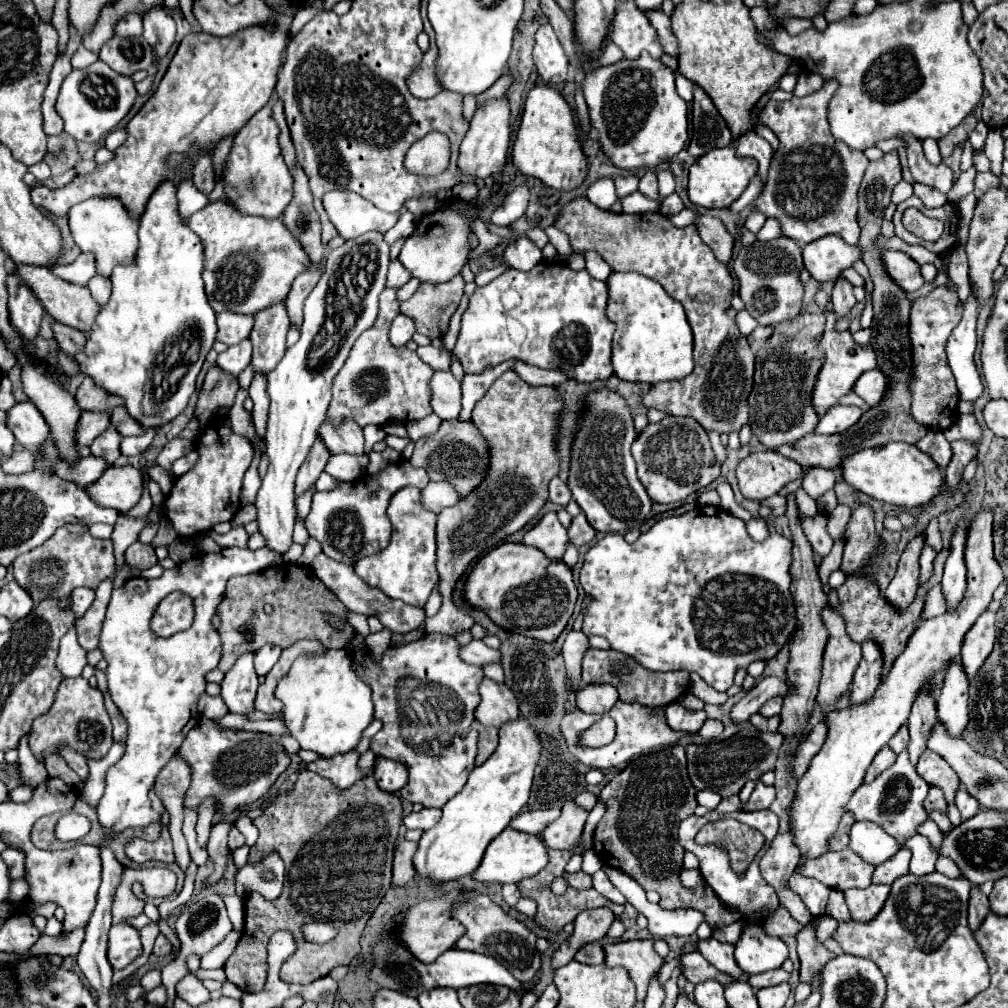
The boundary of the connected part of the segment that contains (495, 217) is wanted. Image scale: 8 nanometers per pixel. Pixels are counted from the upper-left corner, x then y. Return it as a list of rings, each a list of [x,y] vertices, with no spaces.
[[[518,186],[512,194],[506,196],[504,204],[492,212],[488,224],[512,226],[520,216],[524,216],[526,206],[528,206],[528,198],[530,198],[528,186]]]

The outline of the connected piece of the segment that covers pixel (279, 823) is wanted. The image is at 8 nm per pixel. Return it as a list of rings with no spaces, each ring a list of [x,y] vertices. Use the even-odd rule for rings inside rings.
[[[302,770],[292,792],[278,796],[264,810],[264,816],[254,820],[260,836],[252,846],[252,858],[260,852],[278,852],[288,874],[280,898],[270,902],[256,892],[246,896],[244,936],[224,966],[228,980],[242,992],[260,992],[267,979],[268,938],[278,930],[288,930],[298,946],[282,966],[284,982],[310,984],[329,975],[336,964],[350,964],[360,952],[358,938],[366,920],[392,882],[392,854],[400,824],[402,800],[380,790],[372,776],[340,792],[330,780]],[[314,914],[328,914],[328,920],[338,920],[340,934],[332,944],[318,946],[300,940],[300,924],[316,920]]]

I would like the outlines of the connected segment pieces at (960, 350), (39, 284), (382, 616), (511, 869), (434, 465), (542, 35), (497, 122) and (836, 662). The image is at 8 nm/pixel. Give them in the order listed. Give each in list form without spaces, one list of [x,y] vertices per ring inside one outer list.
[[[970,296],[966,306],[964,306],[962,320],[954,328],[952,336],[948,338],[948,348],[946,348],[948,362],[950,362],[950,368],[952,368],[954,378],[956,378],[958,394],[962,400],[968,400],[972,404],[984,392],[984,386],[980,382],[980,374],[978,374],[976,364],[974,364],[976,316],[978,316],[976,300],[972,300],[972,296]]]
[[[16,264],[16,270],[20,274],[20,278],[30,286],[30,290],[38,296],[38,300],[42,302],[44,310],[60,324],[66,324],[70,328],[76,328],[84,334],[88,334],[94,326],[94,320],[100,312],[100,304],[92,298],[92,294],[88,292],[86,286],[78,286],[78,284],[70,284],[62,278],[58,278],[56,274],[52,274],[52,270],[46,268],[24,268],[22,264]]]
[[[324,554],[316,556],[316,560],[312,560],[312,570],[316,572],[316,576],[320,576],[320,580],[332,590],[336,592],[336,596],[346,604],[346,608],[350,608],[352,612],[358,612],[358,614],[364,614],[364,616],[376,616],[384,628],[388,628],[390,632],[394,634],[408,634],[412,630],[416,630],[418,626],[424,624],[426,620],[426,614],[422,608],[416,608],[416,606],[408,606],[404,604],[402,600],[392,600],[388,596],[384,596],[384,592],[380,592],[378,588],[370,588],[368,584],[364,584],[352,566],[348,564],[340,564]]]
[[[510,826],[492,840],[488,846],[488,852],[484,854],[484,860],[480,868],[474,872],[474,878],[480,882],[500,882],[500,884],[510,884],[510,882],[520,882],[526,878],[536,876],[542,868],[548,864],[548,850],[544,846],[544,840],[534,836],[534,834],[524,834],[518,830],[512,830]]]
[[[448,420],[440,424],[440,430],[432,436],[420,438],[414,446],[414,454],[410,458],[412,466],[420,466],[428,472],[430,480],[446,480],[456,486],[460,496],[468,496],[474,492],[484,478],[488,476],[490,468],[490,446],[484,436],[474,428],[472,422]]]
[[[544,24],[536,32],[536,44],[534,44],[534,64],[538,74],[544,82],[558,86],[566,80],[568,70],[568,56],[550,24]]]
[[[506,96],[490,98],[474,112],[470,128],[460,144],[460,170],[464,172],[464,182],[474,178],[486,178],[496,172],[502,172],[506,164],[506,154],[510,148],[510,102]]]
[[[830,606],[824,608],[822,620],[828,626],[828,644],[822,662],[822,680],[818,692],[818,704],[832,708],[848,692],[856,664],[860,662],[860,644],[852,642],[844,630],[844,620]]]

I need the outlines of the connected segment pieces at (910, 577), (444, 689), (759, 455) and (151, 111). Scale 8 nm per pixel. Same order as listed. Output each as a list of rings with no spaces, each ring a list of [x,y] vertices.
[[[924,532],[916,534],[912,540],[908,540],[906,550],[902,552],[902,558],[898,562],[896,576],[892,578],[892,582],[888,584],[888,588],[884,592],[886,600],[900,610],[906,608],[914,600],[916,588],[918,588],[918,578],[920,578],[918,558],[920,558],[924,544],[926,544]]]
[[[424,634],[420,640],[408,646],[388,648],[378,664],[368,656],[364,664],[356,668],[356,674],[372,688],[374,718],[382,722],[382,730],[372,738],[370,750],[376,756],[398,760],[400,764],[408,766],[408,784],[400,790],[400,798],[420,802],[424,808],[442,808],[446,800],[464,788],[466,778],[474,768],[476,754],[474,750],[464,748],[464,738],[474,722],[476,706],[482,700],[478,692],[478,686],[484,678],[482,668],[466,664],[460,658],[458,640],[440,634]]]
[[[760,450],[750,454],[738,464],[736,476],[740,492],[748,500],[764,500],[774,496],[788,482],[802,474],[802,466],[790,458],[772,450]]]
[[[246,28],[246,32],[238,32],[236,36],[228,38],[216,38],[210,34],[188,34],[182,44],[178,46],[178,52],[174,54],[166,76],[162,78],[158,90],[154,96],[140,108],[140,112],[128,122],[128,138],[122,146],[116,148],[116,158],[108,164],[98,166],[94,174],[86,176],[74,176],[70,184],[50,190],[42,184],[32,186],[32,200],[34,204],[40,204],[50,214],[66,216],[70,206],[74,206],[80,200],[100,196],[100,194],[112,194],[120,196],[124,206],[136,214],[144,212],[144,206],[150,198],[150,194],[156,190],[156,186],[162,180],[172,180],[174,184],[180,182],[180,178],[186,174],[182,170],[172,170],[166,166],[166,158],[170,152],[184,152],[190,156],[190,160],[196,160],[196,150],[208,150],[214,148],[214,144],[222,136],[236,134],[260,108],[264,108],[274,92],[276,86],[276,72],[282,64],[282,54],[288,44],[288,34],[280,28],[268,30],[268,28]]]

